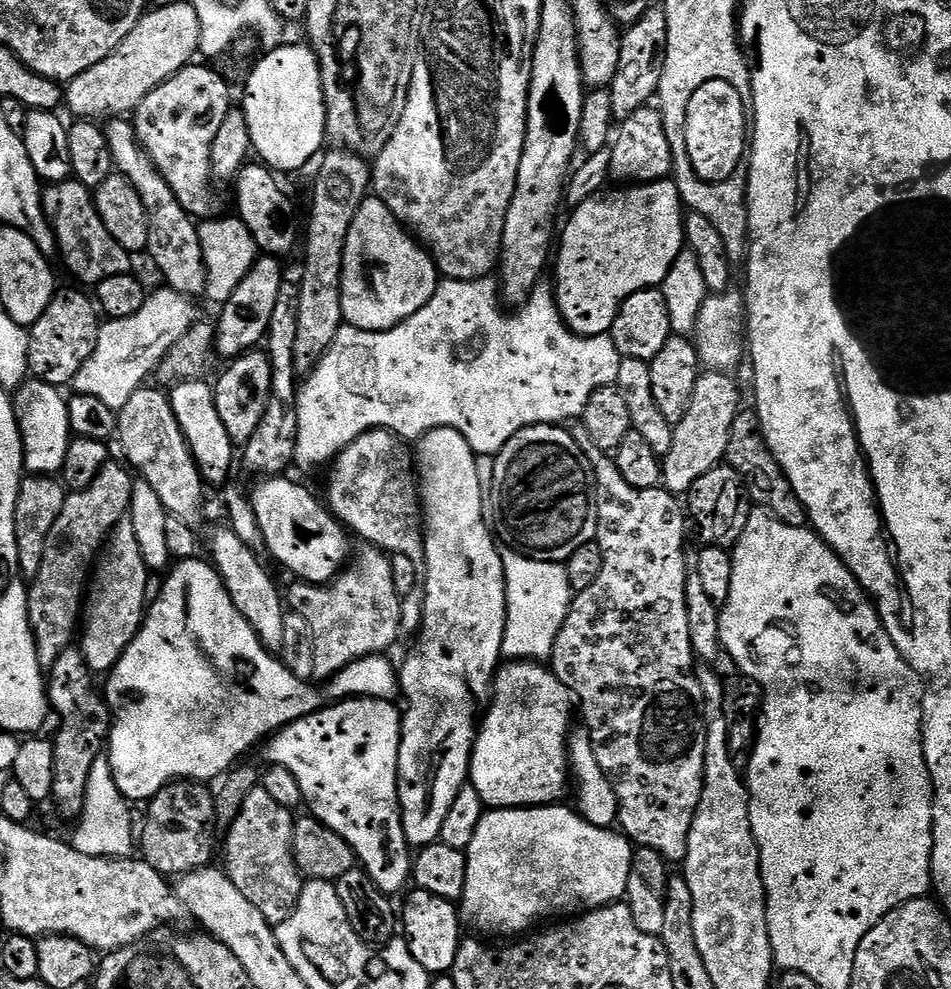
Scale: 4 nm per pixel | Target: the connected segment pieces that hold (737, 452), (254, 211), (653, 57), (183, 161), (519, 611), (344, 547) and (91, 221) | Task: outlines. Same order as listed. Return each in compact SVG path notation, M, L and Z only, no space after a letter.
M741 410L734 418L734 426L728 443L727 463L740 471L748 485L748 494L753 505L772 513L777 520L787 524L803 525L806 520L804 506L795 489L792 488L779 462L772 456L767 441L764 440L755 411Z
M253 162L246 163L244 167L241 168L239 177L234 184L238 192L238 200L236 202L236 208L240 211L237 212L238 218L250 230L250 234L254 238L257 249L259 249L261 253L277 258L284 258L287 252L292 252L295 248L297 251L298 248L298 240L296 244L296 220L292 217L296 212L296 208L292 205L291 198L276 185L275 178L277 179L277 177L273 175L263 163L255 163L256 164L253 164Z
M653 6L633 24L627 25L620 41L620 67L617 68L610 85L611 101L614 102L613 117L622 121L634 110L645 107L648 100L660 91L666 50L668 49L668 22L663 7Z
M189 66L174 74L162 86L150 90L134 113L136 136L174 190L174 198L194 218L208 218L212 212L211 147L225 121L228 104L228 84L208 68Z
M511 551L503 553L506 630L502 642L502 656L508 662L513 660L544 662L551 657L556 635L562 630L568 607L572 605L574 595L572 582L563 563L538 560L528 554Z
M288 478L261 479L260 485L250 492L252 509L258 518L258 526L262 526L266 550L301 581L327 584L336 579L349 559L349 533L345 525L325 507L321 497L319 500L310 489L284 479Z
M69 178L59 184L48 184L43 194L44 213L56 235L59 259L64 259L65 266L81 280L81 285L95 286L106 278L114 278L114 274L133 271L133 257L125 248L118 246L118 242L114 242L114 234L106 230L98 214L93 189L79 184L75 178Z

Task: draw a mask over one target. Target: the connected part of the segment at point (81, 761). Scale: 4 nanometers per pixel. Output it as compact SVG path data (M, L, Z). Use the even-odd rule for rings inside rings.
M70 646L50 666L46 676L48 702L54 716L60 719L60 729L54 735L54 790L56 808L71 822L79 821L84 809L86 786L94 762L101 759L112 730L112 717L105 697L96 693L94 673L83 651Z

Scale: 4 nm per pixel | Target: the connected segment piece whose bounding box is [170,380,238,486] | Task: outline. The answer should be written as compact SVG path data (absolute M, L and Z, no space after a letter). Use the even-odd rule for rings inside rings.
M188 380L185 384L177 384L171 389L170 399L174 418L178 418L178 426L186 438L188 449L196 459L196 465L200 467L200 475L203 476L205 485L227 485L228 475L232 472L232 459L235 456L237 459L238 448L232 443L230 434L226 434L226 426L218 414L213 385L204 380Z

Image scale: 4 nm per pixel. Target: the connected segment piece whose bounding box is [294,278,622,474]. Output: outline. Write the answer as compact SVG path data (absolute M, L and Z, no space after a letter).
M444 278L437 284L432 300L426 302L422 306L422 310L418 310L410 318L402 321L401 324L395 324L393 328L387 328L384 332L367 332L351 326L340 327L330 350L318 361L316 368L307 376L298 392L298 434L296 435L295 467L320 468L323 464L325 466L331 465L340 455L342 449L350 446L350 442L354 442L362 434L372 431L373 428L386 428L408 442L413 442L412 440L426 435L427 432L434 431L435 428L457 428L468 439L467 447L476 453L478 470L482 474L491 474L496 465L496 453L503 450L506 442L510 442L510 438L514 438L514 434L518 434L522 429L528 428L532 424L560 426L568 422L564 420L579 421L586 410L586 402L590 402L592 395L599 388L615 385L618 378L618 366L622 357L620 351L616 349L616 344L611 335L577 336L569 328L567 322L560 317L560 307L557 304L556 294L551 283L541 282L537 284L536 289L528 295L525 304L519 305L513 311L516 312L513 316L507 316L503 310L505 311L502 307L502 297L495 279L450 280Z

